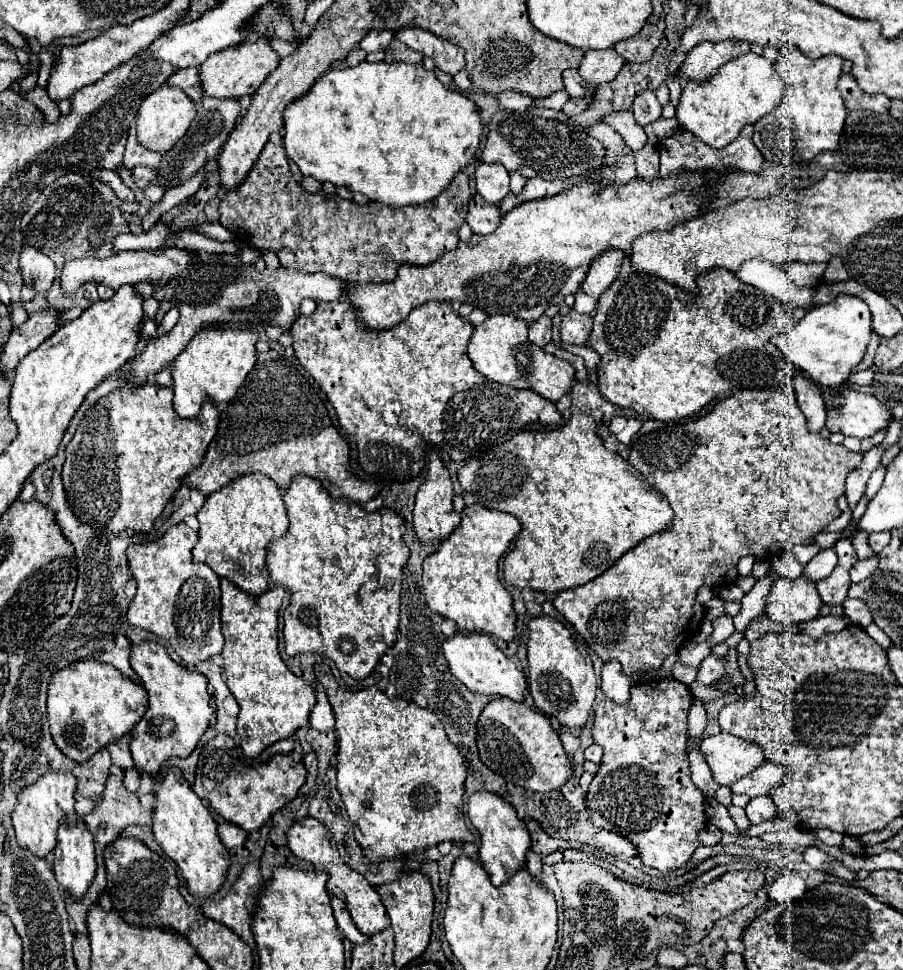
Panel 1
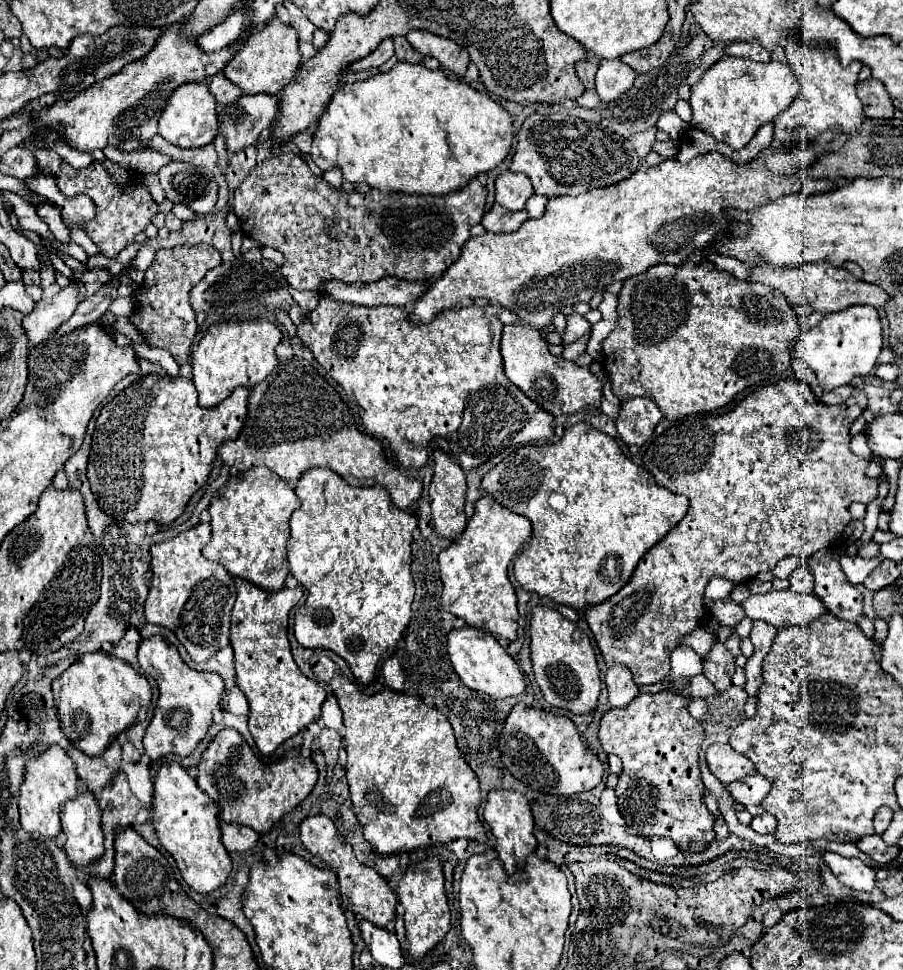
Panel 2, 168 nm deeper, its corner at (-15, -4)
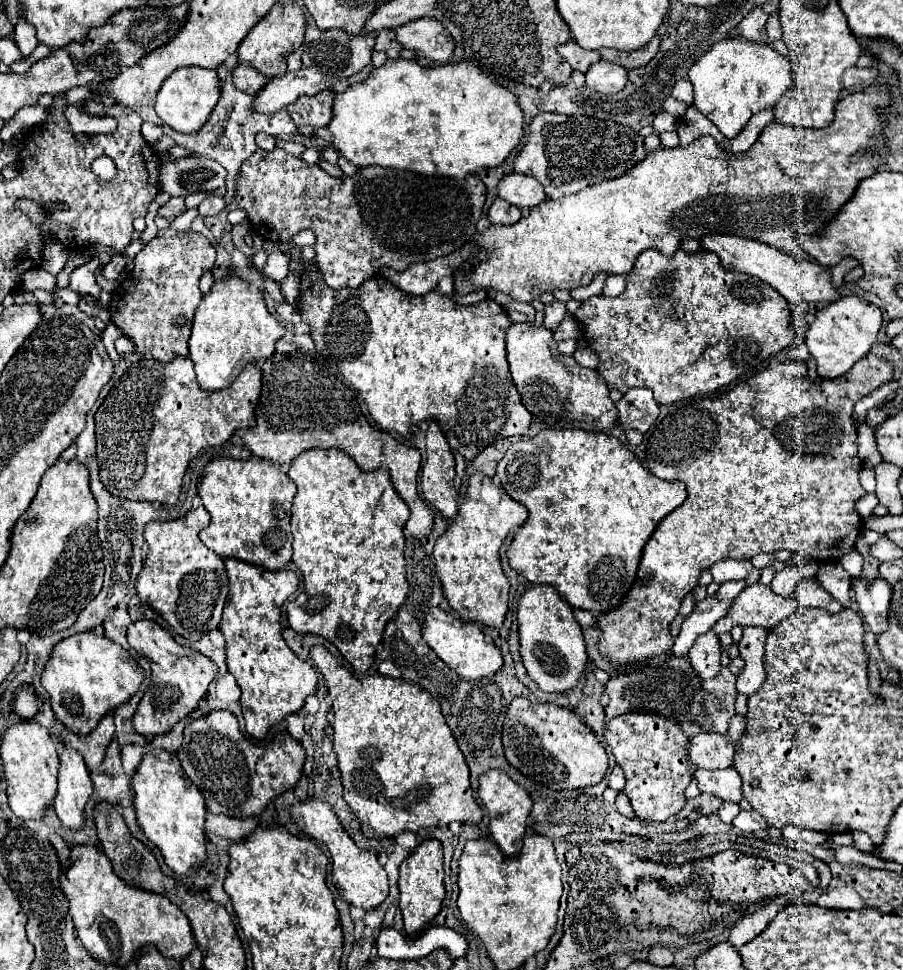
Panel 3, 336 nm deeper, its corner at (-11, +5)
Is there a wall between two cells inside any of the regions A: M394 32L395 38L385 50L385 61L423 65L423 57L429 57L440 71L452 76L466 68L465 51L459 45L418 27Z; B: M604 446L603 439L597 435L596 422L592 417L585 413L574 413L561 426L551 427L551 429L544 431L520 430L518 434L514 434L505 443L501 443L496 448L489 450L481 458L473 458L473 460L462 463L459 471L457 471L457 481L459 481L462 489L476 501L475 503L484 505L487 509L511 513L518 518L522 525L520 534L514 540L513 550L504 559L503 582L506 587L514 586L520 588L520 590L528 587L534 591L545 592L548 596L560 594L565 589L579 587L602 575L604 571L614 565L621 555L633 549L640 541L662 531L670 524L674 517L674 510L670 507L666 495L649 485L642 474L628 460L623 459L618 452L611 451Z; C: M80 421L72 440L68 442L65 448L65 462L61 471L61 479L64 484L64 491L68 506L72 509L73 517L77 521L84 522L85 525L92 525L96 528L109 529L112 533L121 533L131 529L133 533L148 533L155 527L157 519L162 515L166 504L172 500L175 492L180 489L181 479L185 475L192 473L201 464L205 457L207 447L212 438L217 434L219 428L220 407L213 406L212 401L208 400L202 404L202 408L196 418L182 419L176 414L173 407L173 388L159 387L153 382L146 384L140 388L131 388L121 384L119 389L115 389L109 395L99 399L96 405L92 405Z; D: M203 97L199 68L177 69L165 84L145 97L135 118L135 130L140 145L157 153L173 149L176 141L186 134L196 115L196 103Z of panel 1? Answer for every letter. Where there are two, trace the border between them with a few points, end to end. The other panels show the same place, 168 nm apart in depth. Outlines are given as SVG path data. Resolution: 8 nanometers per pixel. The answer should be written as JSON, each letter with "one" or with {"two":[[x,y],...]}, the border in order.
{"A":{"two":[[395,38],[401,40],[413,50],[417,50],[423,56]]},"B":"one","C":"one","D":{"two":[[165,84],[179,88],[195,103]]}}

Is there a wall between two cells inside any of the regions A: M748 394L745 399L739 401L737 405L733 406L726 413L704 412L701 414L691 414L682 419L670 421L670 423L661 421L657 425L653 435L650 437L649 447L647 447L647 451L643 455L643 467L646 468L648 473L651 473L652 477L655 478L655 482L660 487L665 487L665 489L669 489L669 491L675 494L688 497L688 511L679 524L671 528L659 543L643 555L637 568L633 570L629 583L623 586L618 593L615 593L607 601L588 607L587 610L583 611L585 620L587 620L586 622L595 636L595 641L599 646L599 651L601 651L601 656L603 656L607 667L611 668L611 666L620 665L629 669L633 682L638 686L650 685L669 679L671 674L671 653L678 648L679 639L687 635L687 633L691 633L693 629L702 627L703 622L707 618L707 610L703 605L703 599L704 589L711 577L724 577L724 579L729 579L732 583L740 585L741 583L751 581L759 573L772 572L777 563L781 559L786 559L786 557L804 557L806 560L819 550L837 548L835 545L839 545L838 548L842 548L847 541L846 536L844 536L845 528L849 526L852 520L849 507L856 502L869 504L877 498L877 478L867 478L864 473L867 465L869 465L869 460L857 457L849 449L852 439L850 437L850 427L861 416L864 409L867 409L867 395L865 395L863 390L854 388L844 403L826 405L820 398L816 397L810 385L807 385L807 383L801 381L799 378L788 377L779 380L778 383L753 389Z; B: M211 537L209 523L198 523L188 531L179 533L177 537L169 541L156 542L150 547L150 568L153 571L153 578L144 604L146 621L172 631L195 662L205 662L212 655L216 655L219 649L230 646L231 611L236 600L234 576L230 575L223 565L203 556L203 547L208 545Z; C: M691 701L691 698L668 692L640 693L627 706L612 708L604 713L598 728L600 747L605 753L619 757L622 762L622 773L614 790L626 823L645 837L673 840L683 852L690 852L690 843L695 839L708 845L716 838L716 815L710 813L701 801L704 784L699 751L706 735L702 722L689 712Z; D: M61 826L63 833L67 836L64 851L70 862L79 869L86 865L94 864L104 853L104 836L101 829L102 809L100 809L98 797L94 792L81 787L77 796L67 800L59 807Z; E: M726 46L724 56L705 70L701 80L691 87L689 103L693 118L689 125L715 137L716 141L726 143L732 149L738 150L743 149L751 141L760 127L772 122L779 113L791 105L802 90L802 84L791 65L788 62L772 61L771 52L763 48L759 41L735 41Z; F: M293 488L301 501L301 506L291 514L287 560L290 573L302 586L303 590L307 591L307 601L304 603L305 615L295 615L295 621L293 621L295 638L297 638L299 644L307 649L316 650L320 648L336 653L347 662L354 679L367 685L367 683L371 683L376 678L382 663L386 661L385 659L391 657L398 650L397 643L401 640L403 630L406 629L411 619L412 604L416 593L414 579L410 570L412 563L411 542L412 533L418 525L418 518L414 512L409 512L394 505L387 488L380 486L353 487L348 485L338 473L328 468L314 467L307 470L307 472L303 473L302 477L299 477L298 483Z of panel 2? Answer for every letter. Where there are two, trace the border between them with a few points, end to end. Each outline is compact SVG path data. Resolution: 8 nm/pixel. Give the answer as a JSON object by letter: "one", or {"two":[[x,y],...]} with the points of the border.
{"A":"one","B":"one","C":"one","D":"one","E":{"two":[[724,55],[740,56],[757,61],[771,60]]},"F":"one"}

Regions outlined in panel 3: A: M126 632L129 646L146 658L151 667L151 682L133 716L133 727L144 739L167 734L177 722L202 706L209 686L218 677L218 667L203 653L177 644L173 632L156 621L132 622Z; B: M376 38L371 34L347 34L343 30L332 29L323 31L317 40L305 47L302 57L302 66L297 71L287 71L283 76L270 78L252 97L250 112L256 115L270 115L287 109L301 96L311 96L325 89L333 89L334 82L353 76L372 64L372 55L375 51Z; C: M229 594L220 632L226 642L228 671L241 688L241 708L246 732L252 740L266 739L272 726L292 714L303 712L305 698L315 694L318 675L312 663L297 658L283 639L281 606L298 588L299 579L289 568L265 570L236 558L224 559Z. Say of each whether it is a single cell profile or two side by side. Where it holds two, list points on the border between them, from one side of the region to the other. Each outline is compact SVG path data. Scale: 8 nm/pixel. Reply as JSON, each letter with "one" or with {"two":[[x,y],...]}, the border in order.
{"A":"one","B":"one","C":"one"}

